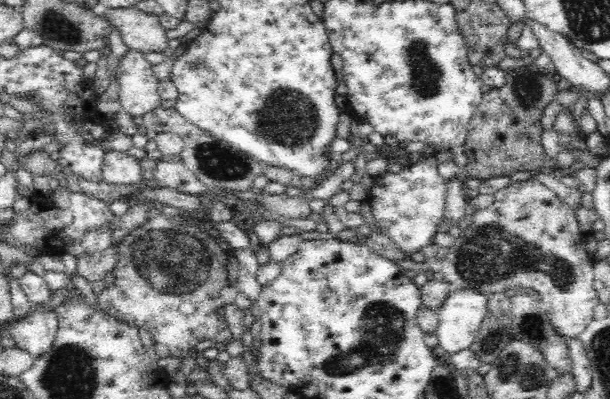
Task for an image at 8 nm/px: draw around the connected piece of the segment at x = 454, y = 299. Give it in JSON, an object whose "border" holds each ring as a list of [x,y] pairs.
{"border":[[[477,288],[450,291],[438,311],[435,334],[446,353],[455,354],[472,345],[488,308],[488,298]]]}

